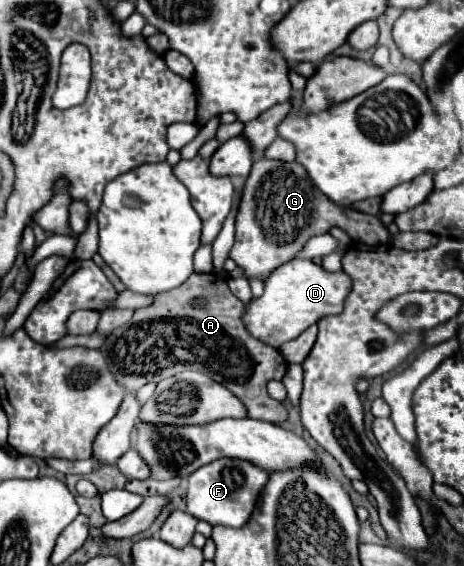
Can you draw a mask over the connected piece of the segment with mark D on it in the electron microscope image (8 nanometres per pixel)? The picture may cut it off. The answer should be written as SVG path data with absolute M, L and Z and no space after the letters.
M294 258L268 276L264 294L246 306L244 324L250 334L254 334L254 338L266 342L272 348L280 348L284 342L294 340L320 318L340 314L350 290L352 280L346 272L328 272L312 260Z

